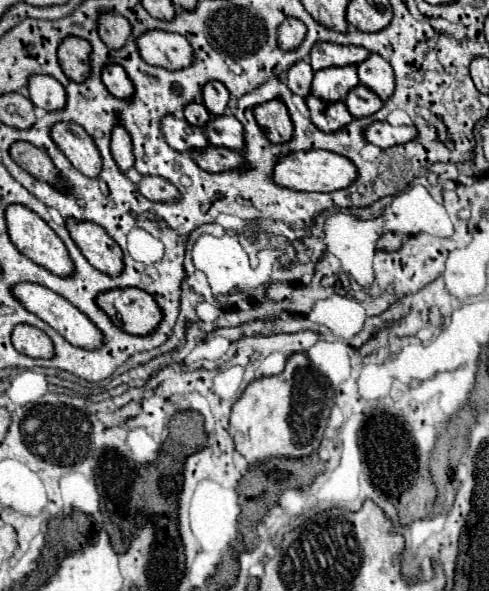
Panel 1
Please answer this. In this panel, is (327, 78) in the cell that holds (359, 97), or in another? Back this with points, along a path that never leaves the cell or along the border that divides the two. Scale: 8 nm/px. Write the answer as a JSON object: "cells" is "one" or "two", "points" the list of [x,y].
{"cells":"two","points":[[345,102],[345,98],[347,98],[347,96],[350,94],[350,91],[352,91],[352,89],[355,89],[358,85],[361,84]]}

